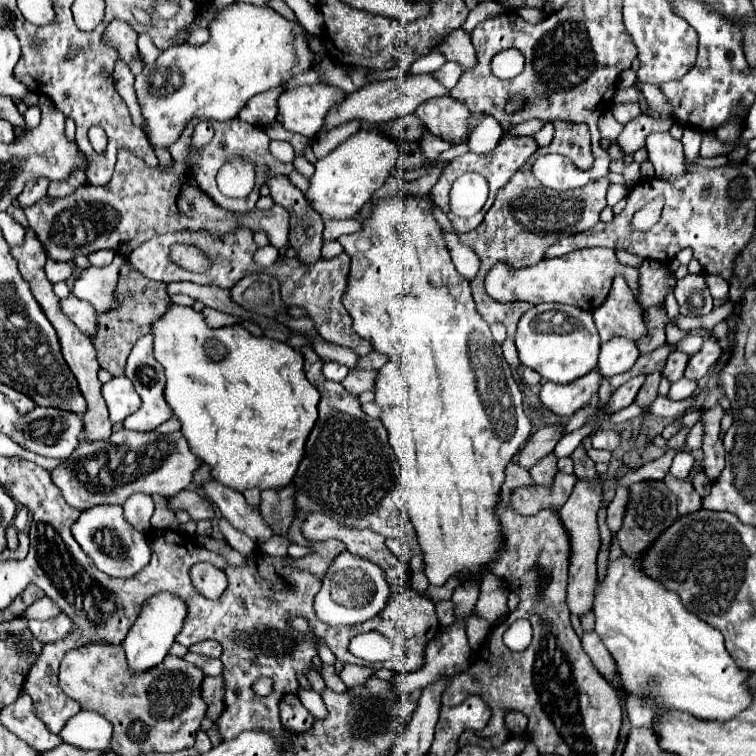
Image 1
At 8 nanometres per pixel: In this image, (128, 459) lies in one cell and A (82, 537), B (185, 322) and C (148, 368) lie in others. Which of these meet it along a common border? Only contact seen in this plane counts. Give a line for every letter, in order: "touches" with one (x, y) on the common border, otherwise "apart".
A: touches (101, 504)
B: touches (190, 446)
C: touches (137, 431)

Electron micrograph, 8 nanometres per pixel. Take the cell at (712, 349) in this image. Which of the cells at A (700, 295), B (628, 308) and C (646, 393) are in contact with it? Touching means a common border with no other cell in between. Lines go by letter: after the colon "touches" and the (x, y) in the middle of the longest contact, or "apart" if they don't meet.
A: apart
B: apart
C: apart

